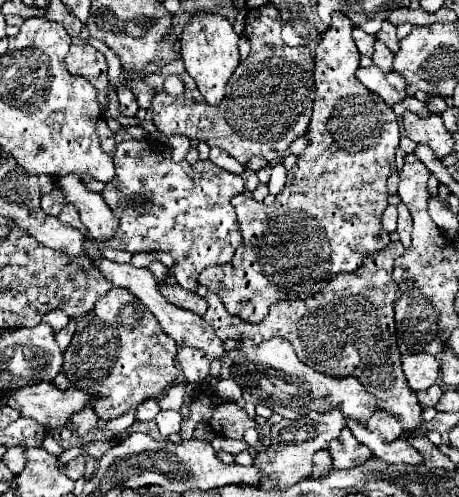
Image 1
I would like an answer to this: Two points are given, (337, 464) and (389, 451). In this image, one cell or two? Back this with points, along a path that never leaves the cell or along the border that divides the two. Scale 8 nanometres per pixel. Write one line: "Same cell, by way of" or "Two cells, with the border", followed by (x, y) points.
Two cells, with the border (346, 427), (350, 429), (350, 432), (360, 444), (367, 446), (367, 449), (371, 450), (373, 457)

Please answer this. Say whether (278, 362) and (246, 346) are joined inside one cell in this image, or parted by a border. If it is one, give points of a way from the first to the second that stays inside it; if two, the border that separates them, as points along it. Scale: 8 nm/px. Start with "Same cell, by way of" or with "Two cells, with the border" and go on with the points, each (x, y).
Same cell, by way of (260, 359)

